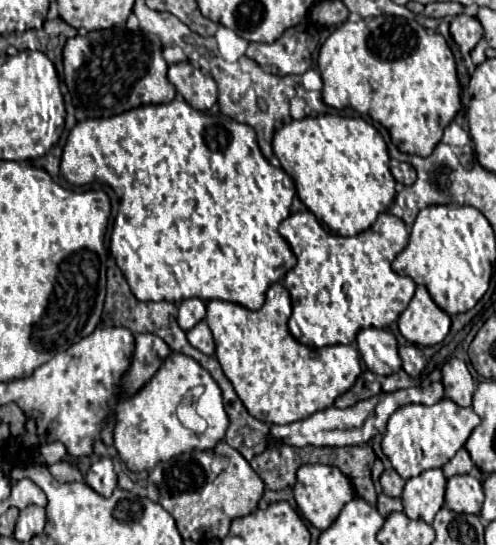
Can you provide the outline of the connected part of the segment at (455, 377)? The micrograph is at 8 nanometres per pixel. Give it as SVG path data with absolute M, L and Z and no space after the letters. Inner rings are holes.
M453 357L445 363L445 369L441 369L441 373L445 373L447 397L461 407L471 407L473 393L475 393L475 381L473 381L465 361L459 361Z

